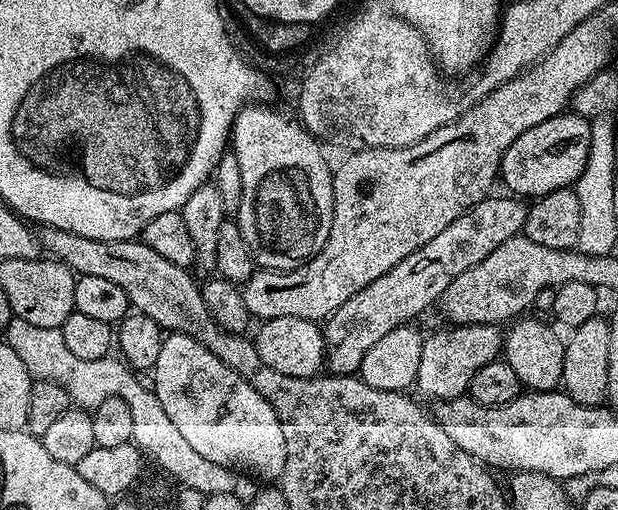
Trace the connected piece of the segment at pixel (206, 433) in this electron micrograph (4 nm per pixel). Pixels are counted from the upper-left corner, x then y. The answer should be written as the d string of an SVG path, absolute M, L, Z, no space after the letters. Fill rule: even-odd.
M169 332L162 343L162 352L158 355L155 367L155 392L163 410L178 427L179 433L194 447L202 459L221 464L240 475L249 473L252 477L261 477L264 483L275 482L284 473L286 467L286 439L282 439L282 427L278 423L278 415L238 371L226 367L214 351L202 347L198 339L185 333Z

